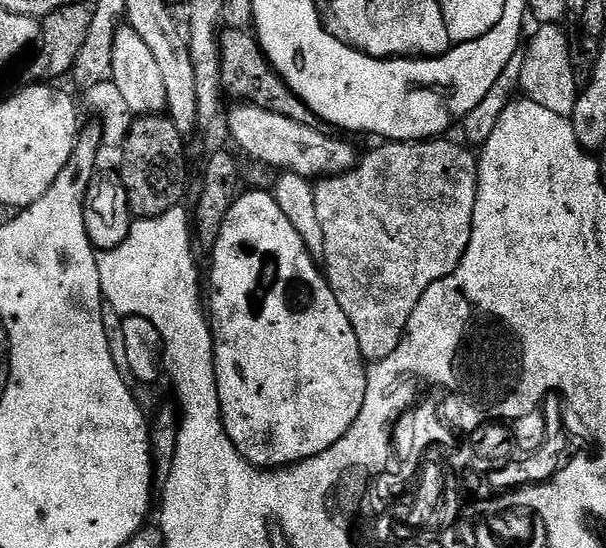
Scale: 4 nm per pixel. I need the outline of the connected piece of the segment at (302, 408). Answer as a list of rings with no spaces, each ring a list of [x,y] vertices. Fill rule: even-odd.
[[[243,192],[232,203],[228,211],[228,219],[224,219],[224,227],[216,239],[212,250],[214,262],[210,265],[210,285],[214,290],[208,293],[208,320],[214,334],[214,362],[216,363],[216,387],[220,395],[220,411],[222,422],[228,431],[228,439],[248,459],[248,463],[257,465],[259,469],[284,469],[309,457],[328,451],[356,423],[360,411],[364,407],[366,394],[367,362],[362,359],[360,343],[356,343],[356,331],[352,331],[352,323],[348,323],[348,315],[340,311],[340,303],[336,303],[336,295],[326,281],[325,272],[319,262],[308,251],[304,239],[292,223],[288,223],[288,215],[280,211],[280,203],[276,203],[273,192]]]

